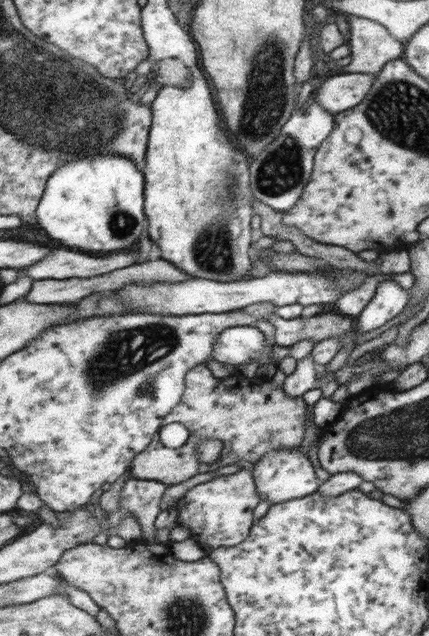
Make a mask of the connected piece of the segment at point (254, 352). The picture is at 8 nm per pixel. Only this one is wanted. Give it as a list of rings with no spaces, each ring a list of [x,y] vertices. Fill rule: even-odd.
[[[255,325],[228,327],[214,343],[211,359],[238,366],[258,359],[263,372],[270,372],[278,363],[271,354],[271,348],[267,337]]]

